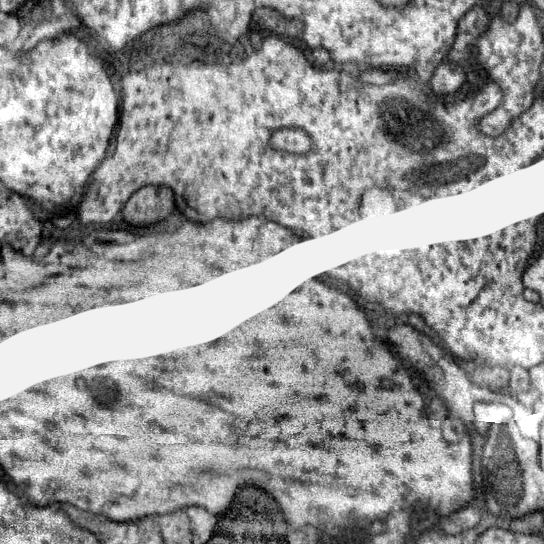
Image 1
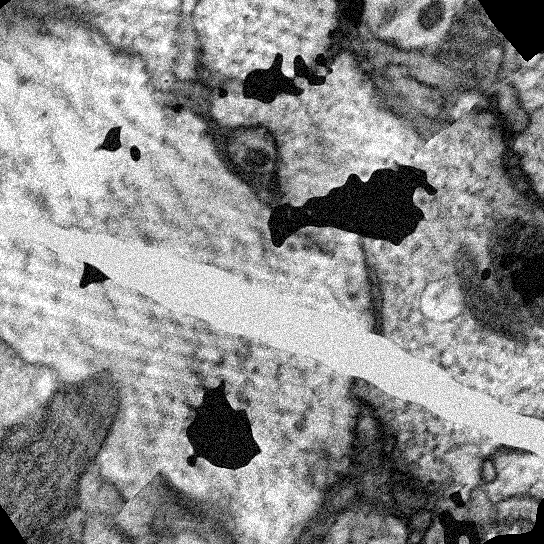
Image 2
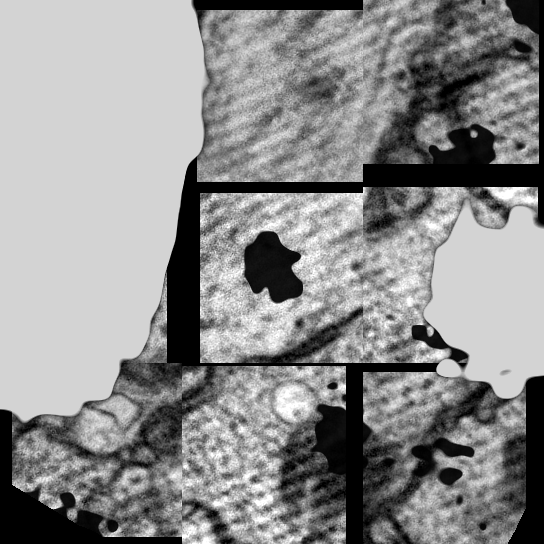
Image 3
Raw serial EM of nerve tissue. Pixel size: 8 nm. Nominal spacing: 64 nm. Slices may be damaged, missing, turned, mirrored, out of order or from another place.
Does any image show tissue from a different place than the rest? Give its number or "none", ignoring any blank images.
none

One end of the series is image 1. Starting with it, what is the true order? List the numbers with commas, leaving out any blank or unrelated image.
1, 3, 2

